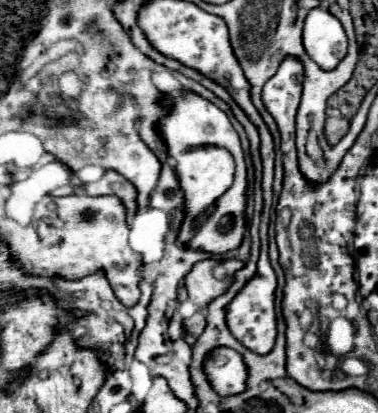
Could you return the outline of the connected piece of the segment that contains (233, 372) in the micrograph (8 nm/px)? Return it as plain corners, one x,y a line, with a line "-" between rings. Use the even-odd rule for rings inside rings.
213,348
203,362
203,372
219,396
233,396
245,390
247,366
231,348

